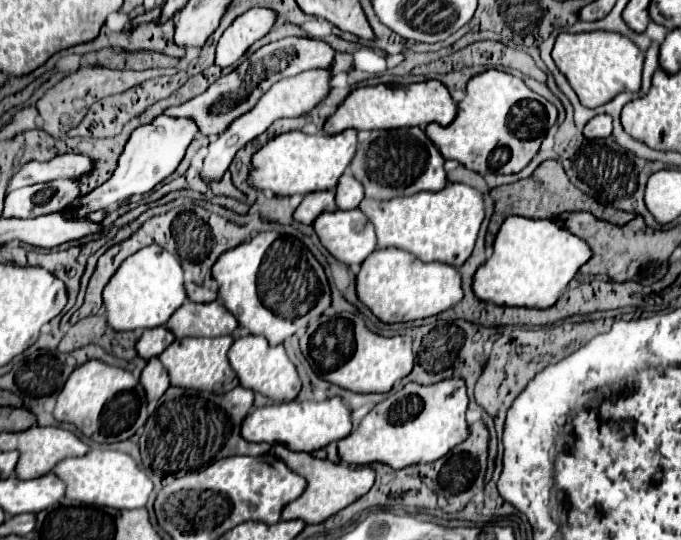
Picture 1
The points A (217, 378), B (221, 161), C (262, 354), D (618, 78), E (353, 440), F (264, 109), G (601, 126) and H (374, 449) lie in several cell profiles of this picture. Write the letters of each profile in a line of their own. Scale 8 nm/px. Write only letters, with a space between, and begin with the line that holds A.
A
B F
C
D
E H
G

